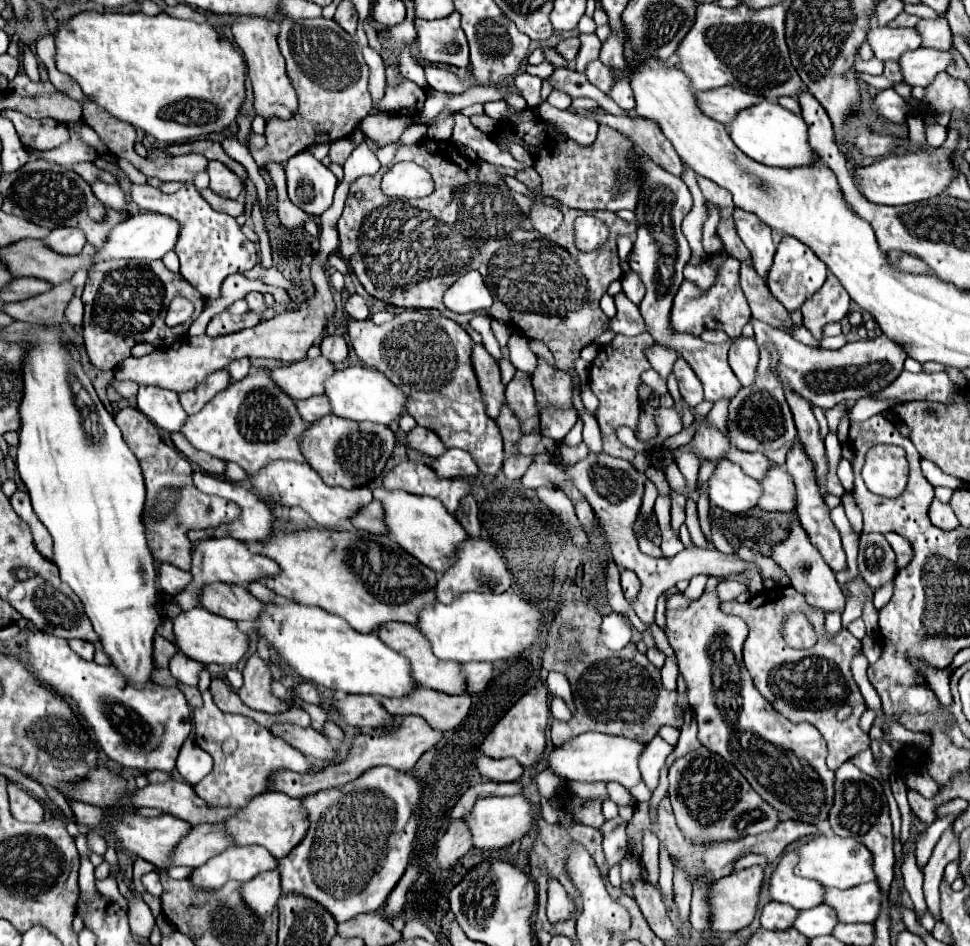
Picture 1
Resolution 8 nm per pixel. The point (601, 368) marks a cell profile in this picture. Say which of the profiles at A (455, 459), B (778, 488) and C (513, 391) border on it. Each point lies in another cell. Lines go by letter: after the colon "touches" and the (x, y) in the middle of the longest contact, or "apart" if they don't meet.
A: apart
B: apart
C: apart

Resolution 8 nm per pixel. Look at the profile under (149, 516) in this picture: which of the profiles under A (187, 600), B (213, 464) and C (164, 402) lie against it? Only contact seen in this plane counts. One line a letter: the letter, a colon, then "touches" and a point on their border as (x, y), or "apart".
A: touches (190, 559)
B: touches (184, 456)
C: touches (146, 416)

